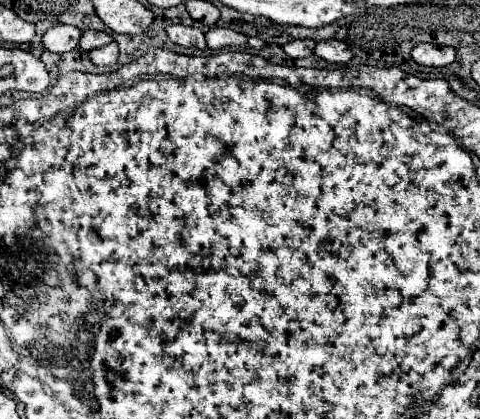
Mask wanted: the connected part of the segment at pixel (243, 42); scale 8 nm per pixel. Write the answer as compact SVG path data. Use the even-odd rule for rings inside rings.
M212 27L206 33L206 41L208 41L208 47L214 49L214 51L220 51L220 49L244 49L244 47L250 47L250 49L266 47L266 43L262 39L246 37L242 33L236 33L232 29L222 29L222 27Z

